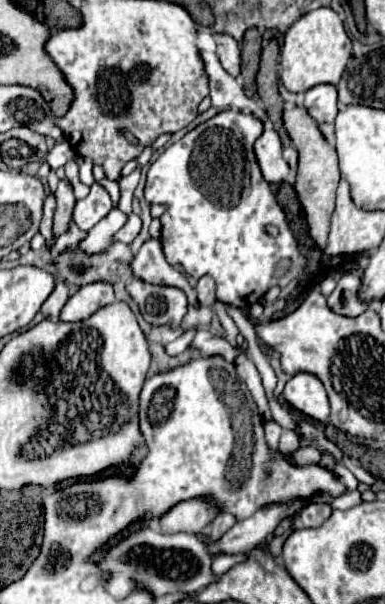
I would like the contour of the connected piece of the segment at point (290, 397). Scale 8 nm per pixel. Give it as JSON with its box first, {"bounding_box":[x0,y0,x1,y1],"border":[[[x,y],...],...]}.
{"bounding_box":[283,373,329,423],"border":[[[297,373],[293,375],[283,391],[285,401],[301,411],[303,415],[327,423],[329,421],[329,401],[323,383],[309,373]]]}

